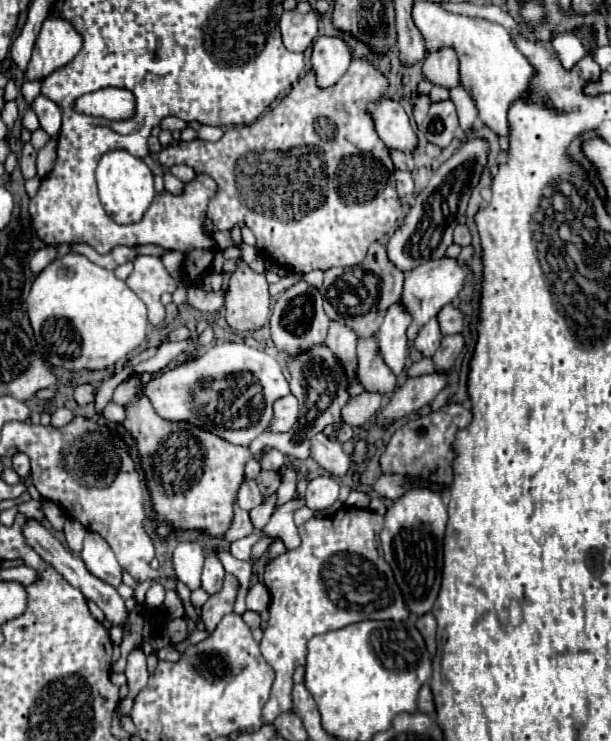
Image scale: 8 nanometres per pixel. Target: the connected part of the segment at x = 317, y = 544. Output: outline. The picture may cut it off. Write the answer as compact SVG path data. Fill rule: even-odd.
M341 507L325 519L309 519L307 523L303 523L299 527L301 545L265 563L263 583L271 593L271 617L261 639L261 655L275 669L275 683L269 701L261 711L263 725L273 723L279 713L291 711L291 675L297 665L305 665L307 641L313 635L341 629L357 621L401 621L411 615L395 583L393 571L381 557L381 543L377 535L381 527L383 517L379 513L355 507ZM387 585L391 585L391 605ZM329 593L343 595L343 599L335 603L331 601Z

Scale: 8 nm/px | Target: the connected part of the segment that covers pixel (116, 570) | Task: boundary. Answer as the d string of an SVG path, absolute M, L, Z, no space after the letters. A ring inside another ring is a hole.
M87 531L85 541L83 541L83 551L81 559L85 561L85 567L89 573L93 573L97 579L117 587L121 583L121 565L117 563L115 553L107 545L107 541L93 533Z

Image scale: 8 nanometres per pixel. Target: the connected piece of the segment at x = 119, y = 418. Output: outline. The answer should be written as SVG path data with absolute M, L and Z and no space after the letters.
M111 401L105 407L103 414L107 420L114 423L121 423L125 419L126 411L124 406L115 404Z

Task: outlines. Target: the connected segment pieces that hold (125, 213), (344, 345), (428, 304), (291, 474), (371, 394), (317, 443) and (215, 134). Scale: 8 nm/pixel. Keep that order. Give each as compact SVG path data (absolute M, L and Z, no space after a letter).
M117 149L117 151L105 153L97 165L95 175L99 185L101 205L105 207L107 215L117 223L137 223L155 197L151 169L141 159L129 155L127 151Z
M331 321L325 343L329 345L329 349L333 349L333 353L337 353L337 357L341 357L341 361L345 361L345 365L353 365L353 369L357 369L355 339L357 339L357 335L349 325L345 325L341 321Z
M441 257L441 259L427 261L427 263L411 269L405 275L405 287L403 287L401 301L413 313L413 323L407 329L407 337L409 339L415 339L415 335L419 333L419 329L431 317L435 317L441 311L441 307L445 307L447 303L451 303L459 295L459 291L465 287L467 273L469 273L469 267L467 265L463 265L463 263L459 263L457 259L451 259L451 257Z
M287 465L285 473L281 475L281 485L277 489L277 505L283 505L285 501L289 501L293 495L295 495L295 489L297 489L297 469L293 465Z
M363 391L355 395L341 411L339 425L355 425L355 419L359 419L359 425L365 425L379 411L381 399L383 395L377 391Z
M323 433L321 437L311 439L311 459L315 459L331 475L343 477L345 473L349 473L349 455L341 449L341 443L329 441Z
M203 125L199 129L199 139L205 141L219 141L223 137L223 129L221 127L211 127L211 125Z

